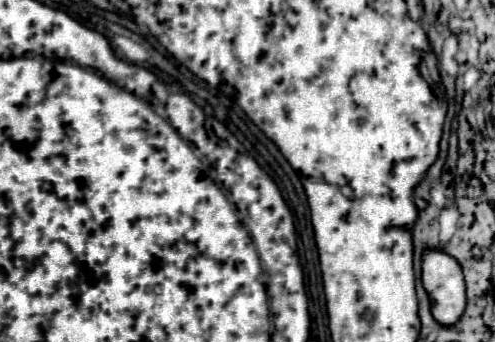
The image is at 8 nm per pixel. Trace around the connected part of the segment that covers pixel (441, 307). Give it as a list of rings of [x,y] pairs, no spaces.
[[[443,249],[423,253],[423,287],[431,299],[431,313],[441,325],[453,325],[465,311],[465,279],[461,265]]]

